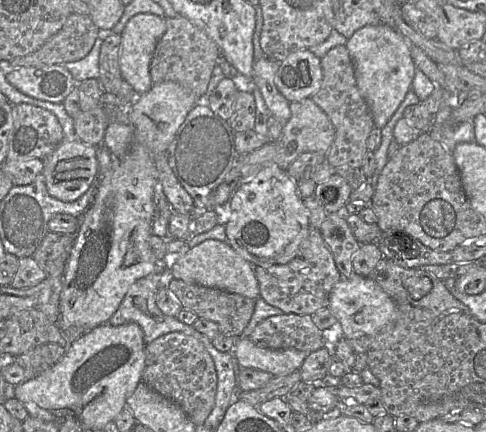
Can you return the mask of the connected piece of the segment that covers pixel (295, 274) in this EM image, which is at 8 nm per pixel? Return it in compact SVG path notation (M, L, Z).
M309 227L298 255L287 264L255 267L260 296L269 305L285 314L313 315L328 307L332 287L342 277L326 246L320 229Z

